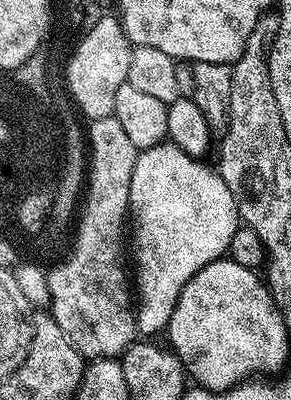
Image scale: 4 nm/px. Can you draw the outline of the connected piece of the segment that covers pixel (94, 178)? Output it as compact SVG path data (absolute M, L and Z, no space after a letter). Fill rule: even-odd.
M114 117L95 118L89 123L88 133L92 136L93 159L88 163L90 177L88 179L88 205L85 222L82 223L81 241L78 242L74 259L62 270L51 269L47 273L48 292L50 300L48 313L60 324L64 336L79 352L83 359L118 358L136 338L136 310L130 307L132 302L132 286L128 281L128 270L122 267L122 225L127 225L130 208L130 181L134 161L138 159L139 151L134 149L132 140L124 128Z

